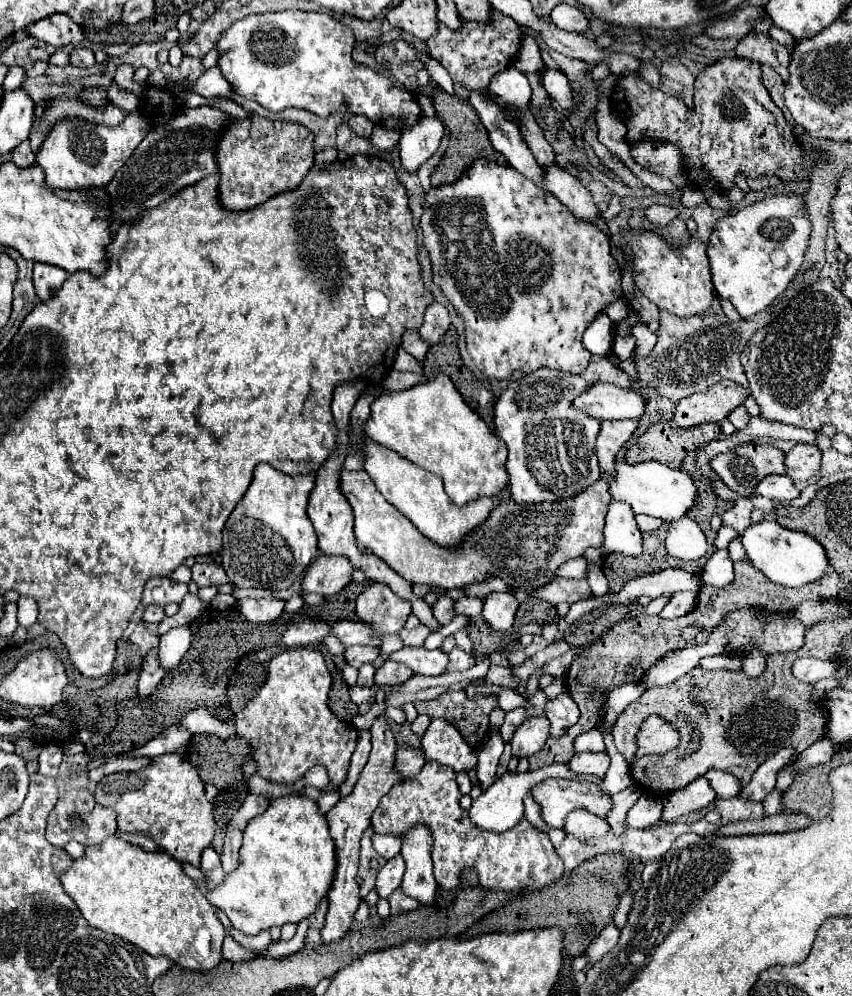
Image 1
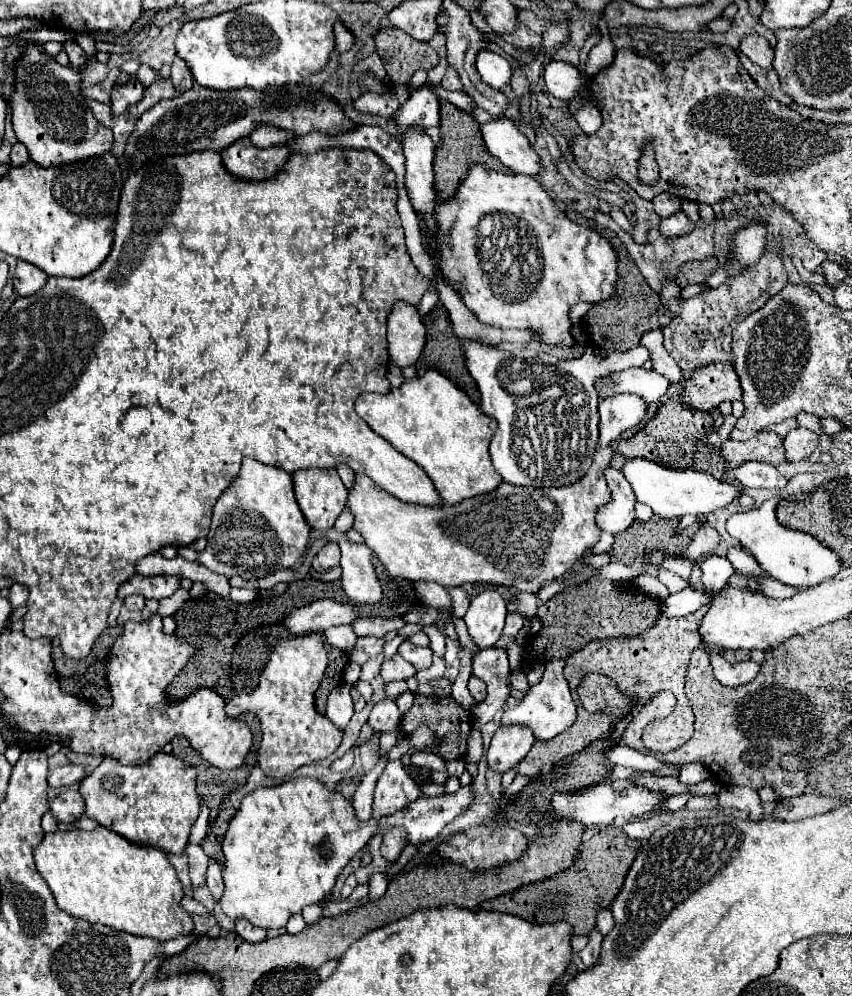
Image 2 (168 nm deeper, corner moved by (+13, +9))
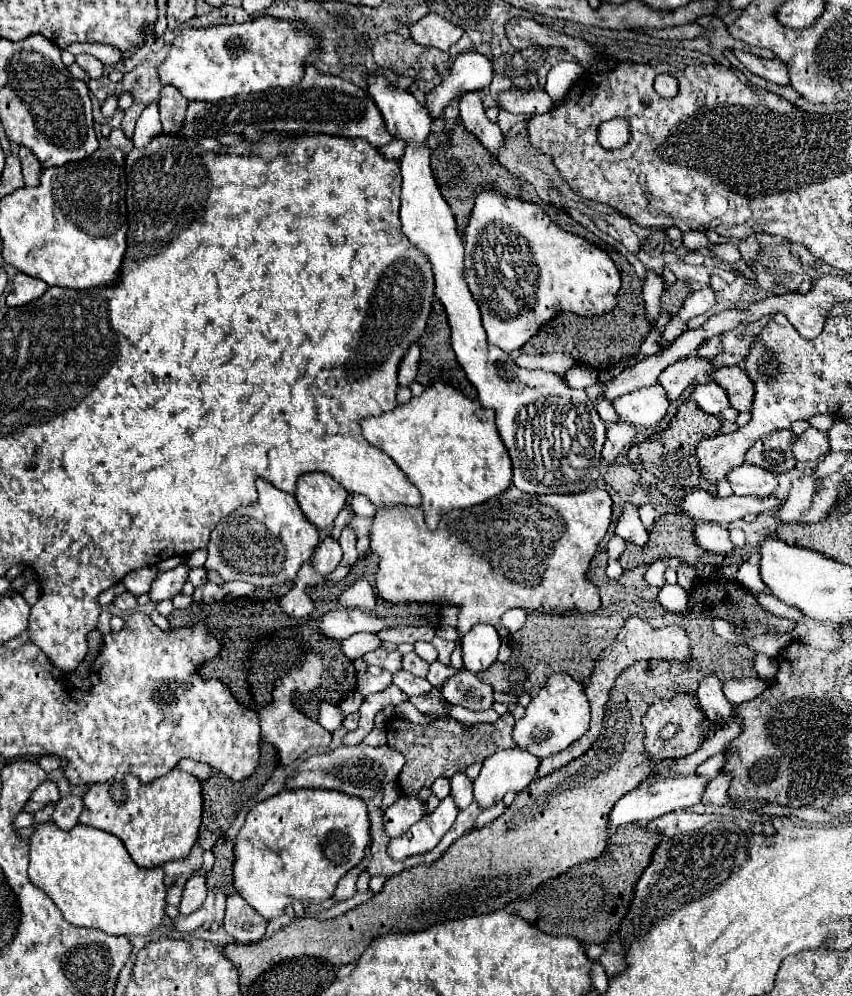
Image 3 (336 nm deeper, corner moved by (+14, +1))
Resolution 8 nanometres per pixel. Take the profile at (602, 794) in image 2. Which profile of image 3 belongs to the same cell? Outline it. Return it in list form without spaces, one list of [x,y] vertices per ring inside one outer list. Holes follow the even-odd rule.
[[[691,774],[691,776],[679,776],[679,778],[665,778],[665,780],[657,780],[653,784],[641,784],[637,790],[625,794],[617,806],[611,812],[611,826],[625,826],[629,822],[637,822],[637,824],[647,824],[653,818],[659,818],[663,814],[675,812],[675,810],[687,810],[695,804],[701,802],[703,792],[709,784],[709,778],[699,776],[699,774]]]

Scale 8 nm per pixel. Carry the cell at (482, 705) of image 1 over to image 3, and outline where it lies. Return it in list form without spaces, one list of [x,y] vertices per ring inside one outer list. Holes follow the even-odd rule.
[[[505,714],[493,724],[477,724],[463,728],[451,718],[441,718],[431,724],[413,724],[405,718],[393,716],[387,722],[387,744],[405,756],[405,766],[401,770],[401,792],[415,796],[421,788],[431,788],[437,778],[451,778],[457,772],[465,772],[467,766],[481,762],[485,756],[501,748],[513,748],[513,716]]]

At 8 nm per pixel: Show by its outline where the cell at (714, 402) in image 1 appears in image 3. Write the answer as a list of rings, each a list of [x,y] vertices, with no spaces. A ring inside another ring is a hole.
[[[741,366],[719,368],[717,374],[713,374],[713,380],[727,390],[729,404],[731,404],[737,412],[751,412],[755,386],[753,386],[751,378],[747,376],[745,368],[741,368]]]

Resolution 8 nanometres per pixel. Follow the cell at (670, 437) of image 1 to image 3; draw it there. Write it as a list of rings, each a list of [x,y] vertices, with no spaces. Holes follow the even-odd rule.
[[[687,400],[681,404],[667,430],[651,434],[641,444],[631,446],[627,458],[633,464],[641,464],[647,472],[657,476],[665,486],[697,486],[699,470],[695,460],[695,446],[701,438],[719,434],[719,428],[721,428],[721,420],[717,416],[703,412],[693,400]]]

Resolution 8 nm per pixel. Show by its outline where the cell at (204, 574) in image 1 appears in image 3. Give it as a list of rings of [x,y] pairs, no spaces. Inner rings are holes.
[[[346,505],[339,512],[337,518],[334,521],[334,527],[332,530],[332,537],[339,539],[343,528],[352,520],[352,509]]]

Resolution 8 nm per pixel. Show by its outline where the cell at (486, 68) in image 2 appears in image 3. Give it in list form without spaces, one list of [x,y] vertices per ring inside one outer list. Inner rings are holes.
[[[465,52],[453,60],[449,76],[427,94],[427,110],[431,118],[441,118],[451,100],[457,100],[463,92],[481,90],[489,86],[493,78],[491,62],[479,52]]]

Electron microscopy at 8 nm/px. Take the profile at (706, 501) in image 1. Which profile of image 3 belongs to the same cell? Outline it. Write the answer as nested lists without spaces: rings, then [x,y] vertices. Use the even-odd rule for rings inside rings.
[[[665,514],[665,516],[661,516],[657,522],[655,522],[655,526],[649,530],[649,542],[647,542],[647,546],[643,546],[643,548],[639,548],[639,546],[633,546],[633,544],[627,544],[627,550],[623,552],[623,556],[619,558],[619,562],[621,562],[621,566],[625,568],[625,570],[633,570],[633,568],[637,568],[637,566],[641,566],[641,564],[651,564],[651,562],[655,562],[655,560],[667,560],[667,558],[671,558],[671,556],[677,556],[679,560],[683,560],[683,562],[687,562],[689,566],[693,566],[693,568],[697,568],[699,564],[715,564],[715,566],[727,566],[727,565],[740,565],[743,562],[743,558],[741,558],[741,554],[739,552],[735,552],[735,554],[713,554],[713,552],[707,552],[707,550],[703,550],[699,544],[697,544],[697,540],[695,540],[695,520],[691,520],[691,518],[683,518],[681,514]]]

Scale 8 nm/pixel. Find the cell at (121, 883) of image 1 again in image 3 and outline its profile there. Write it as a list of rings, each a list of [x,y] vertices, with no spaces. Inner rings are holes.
[[[43,822],[29,838],[29,880],[39,890],[43,890],[53,904],[63,912],[63,918],[73,926],[85,928],[99,928],[107,934],[115,936],[145,936],[151,930],[157,930],[165,918],[165,894],[167,888],[163,884],[163,868],[155,870],[141,870],[129,852],[125,850],[123,842],[109,832],[95,830],[85,824],[77,824],[73,830],[61,830],[53,822]]]

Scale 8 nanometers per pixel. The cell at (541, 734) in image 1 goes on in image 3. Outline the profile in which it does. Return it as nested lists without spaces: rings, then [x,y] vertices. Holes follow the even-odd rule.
[[[521,748],[499,750],[493,756],[483,760],[481,772],[473,780],[473,800],[477,802],[477,806],[481,810],[487,810],[491,806],[499,804],[507,792],[521,792],[521,790],[525,790],[533,782],[533,778],[537,776],[537,768],[539,768],[539,758],[529,754],[529,752],[525,752],[525,750],[521,750]]]

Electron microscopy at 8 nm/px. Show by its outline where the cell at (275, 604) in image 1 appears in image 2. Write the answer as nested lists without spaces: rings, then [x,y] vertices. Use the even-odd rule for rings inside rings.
[[[232,588],[230,590],[230,598],[238,604],[246,604],[252,602],[256,598],[256,590],[244,590],[244,588]]]

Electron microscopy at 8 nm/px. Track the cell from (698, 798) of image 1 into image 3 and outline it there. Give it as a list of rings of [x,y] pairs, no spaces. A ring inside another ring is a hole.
[[[723,750],[723,752],[719,752],[717,756],[711,756],[711,758],[707,758],[705,762],[701,762],[701,764],[697,766],[697,774],[705,774],[707,778],[715,778],[715,776],[723,770],[725,760],[727,760],[727,754],[725,754],[725,750]]]

